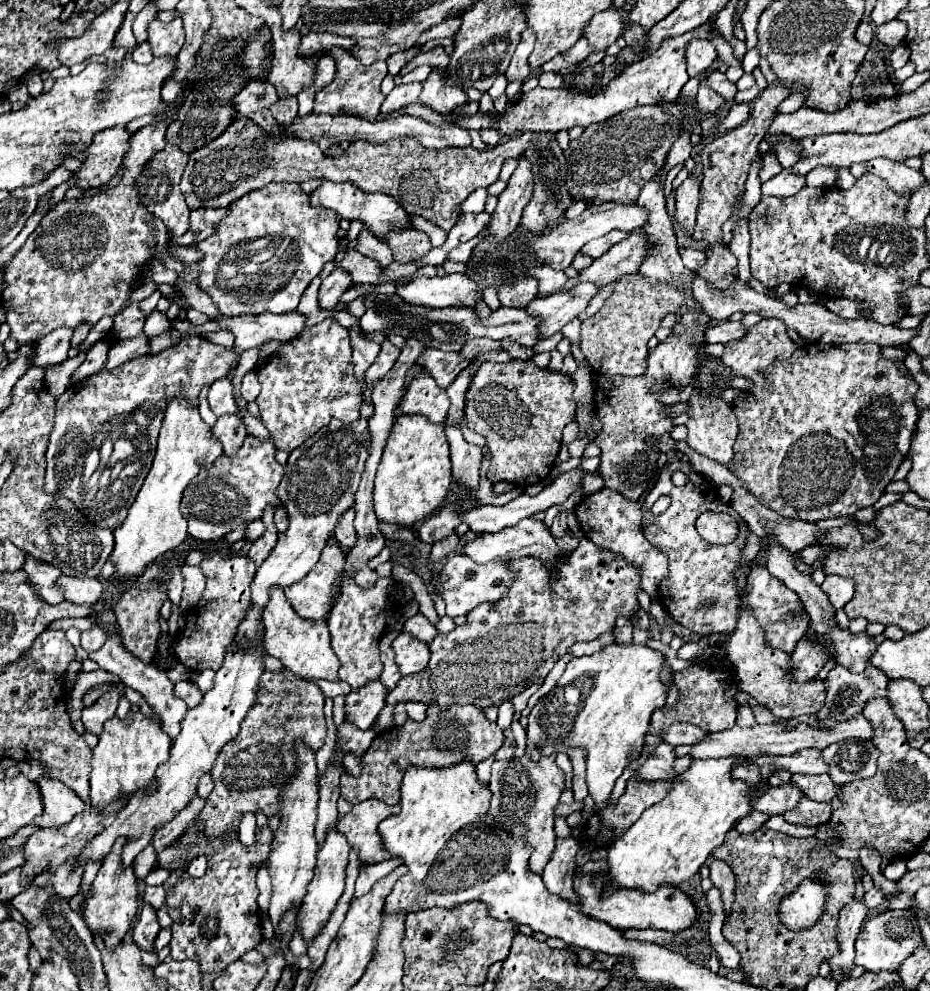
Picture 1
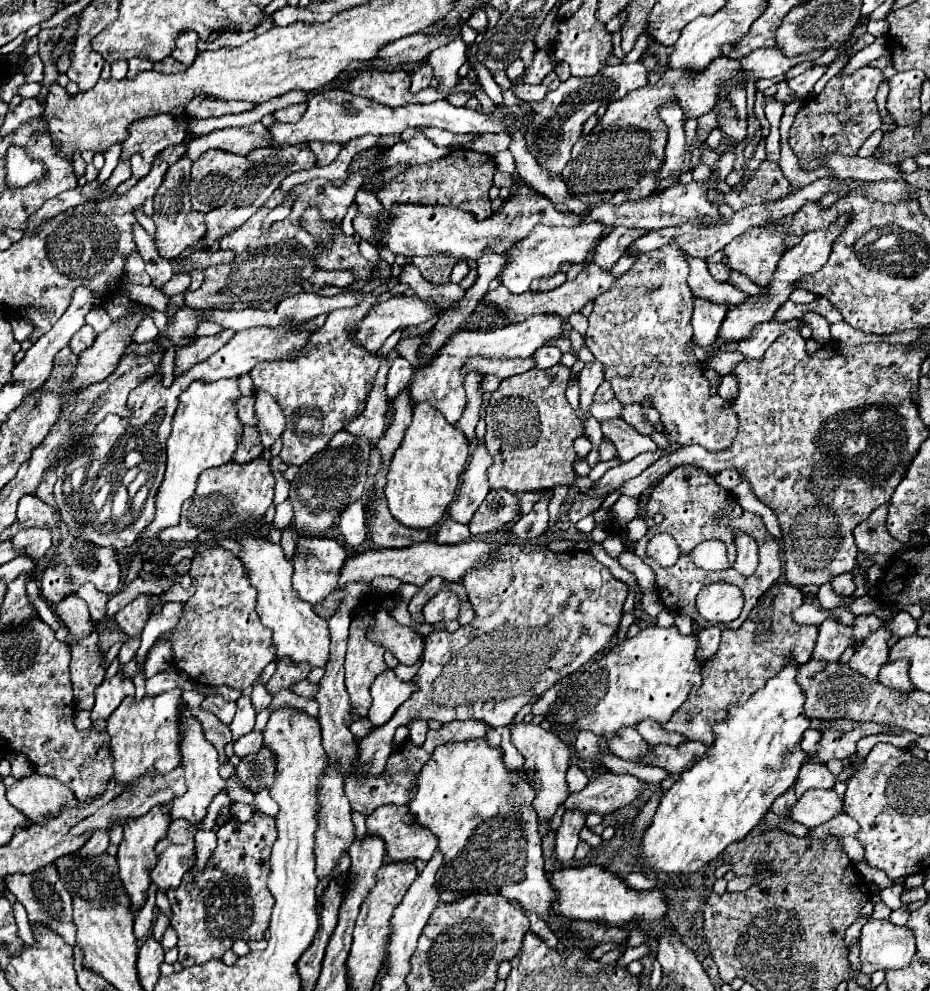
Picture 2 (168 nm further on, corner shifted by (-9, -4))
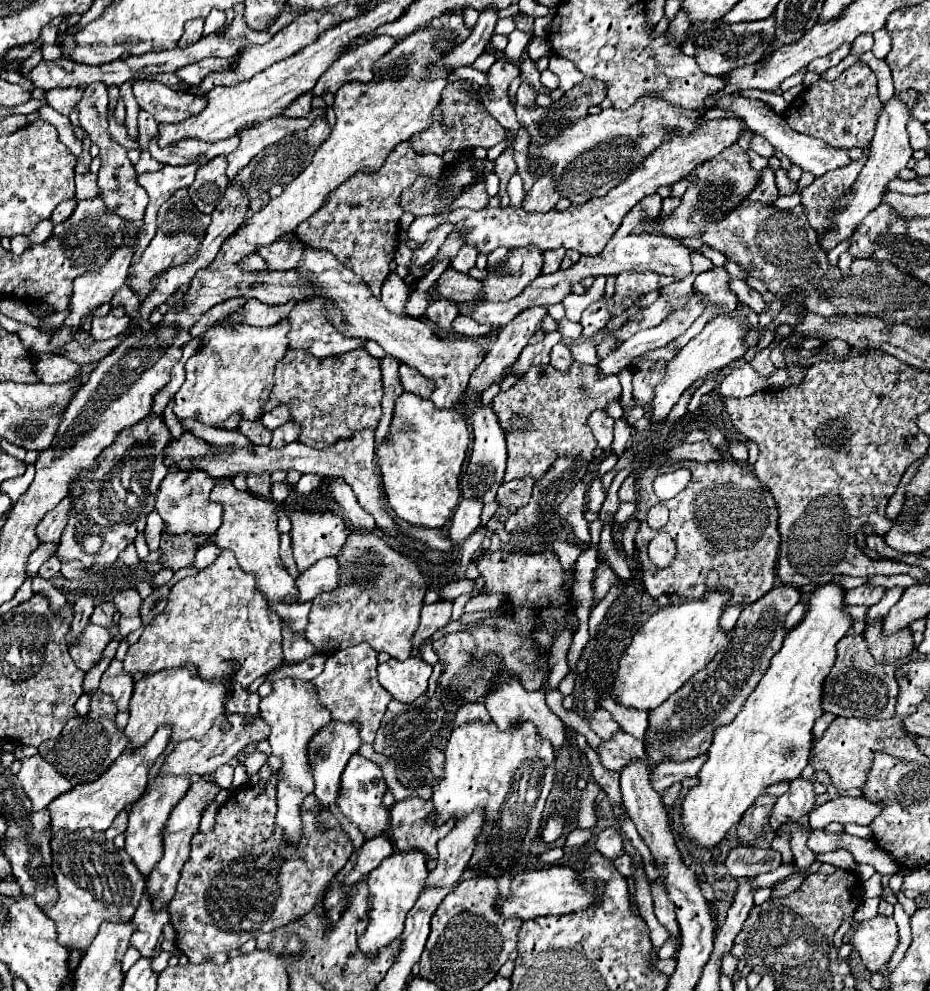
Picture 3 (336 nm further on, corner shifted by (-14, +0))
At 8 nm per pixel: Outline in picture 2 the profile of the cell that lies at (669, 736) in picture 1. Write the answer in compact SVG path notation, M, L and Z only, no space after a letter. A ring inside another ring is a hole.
M650 719L642 721L642 723L636 727L636 731L638 731L648 743L652 743L652 745L672 745L672 747L678 747L678 745L682 745L682 743L688 741L684 735L678 735L678 733L674 733L674 731L666 731L666 729L662 729L658 723L654 723L654 721L650 721Z

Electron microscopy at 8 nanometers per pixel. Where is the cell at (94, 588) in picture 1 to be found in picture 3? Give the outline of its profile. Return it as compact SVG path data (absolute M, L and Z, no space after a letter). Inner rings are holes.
M113 603L97 605L95 611L93 611L93 615L91 615L91 623L101 625L105 629L111 629L113 627L113 615L115 615L115 605Z

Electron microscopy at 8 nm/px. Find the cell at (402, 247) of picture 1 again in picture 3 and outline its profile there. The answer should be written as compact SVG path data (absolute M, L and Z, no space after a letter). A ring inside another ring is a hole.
M433 301L433 303L429 303L429 307L427 307L427 311L425 311L425 317L431 321L431 323L435 323L437 325L437 329L439 329L439 335L449 335L451 331L453 331L453 327L451 327L451 323L453 323L453 319L459 315L459 311L457 311L457 303L453 303L453 301Z

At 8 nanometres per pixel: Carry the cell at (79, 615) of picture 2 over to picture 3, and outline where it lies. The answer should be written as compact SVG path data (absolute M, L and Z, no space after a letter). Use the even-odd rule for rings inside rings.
M87 625L83 637L81 637L81 643L79 645L71 645L69 643L69 655L73 657L75 665L89 673L103 657L103 649L107 647L107 643L111 641L109 637L109 631L99 627L99 625Z

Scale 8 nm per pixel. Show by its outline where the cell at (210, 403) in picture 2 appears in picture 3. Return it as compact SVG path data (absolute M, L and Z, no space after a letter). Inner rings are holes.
M241 309L229 313L203 335L203 347L185 363L185 383L175 393L175 415L193 417L205 425L219 425L233 413L243 413L245 419L261 417L261 397L269 397L273 387L273 371L277 361L289 347L289 323L281 319L271 327L251 327L243 323Z

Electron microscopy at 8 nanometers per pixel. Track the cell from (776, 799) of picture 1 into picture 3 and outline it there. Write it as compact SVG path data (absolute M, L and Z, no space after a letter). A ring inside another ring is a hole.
M835 797L833 801L827 801L825 805L817 807L809 813L809 825L811 829L823 829L829 823L837 821L841 825L855 823L855 825L871 825L871 821L881 813L877 803L867 801L865 797Z

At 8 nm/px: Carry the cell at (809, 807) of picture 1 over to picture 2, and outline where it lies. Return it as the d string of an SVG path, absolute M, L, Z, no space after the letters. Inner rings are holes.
M838 813L836 819L822 823L814 829L808 829L810 837L826 837L826 835L854 835L854 831L858 831L858 823L854 823L852 817L848 817L846 813Z

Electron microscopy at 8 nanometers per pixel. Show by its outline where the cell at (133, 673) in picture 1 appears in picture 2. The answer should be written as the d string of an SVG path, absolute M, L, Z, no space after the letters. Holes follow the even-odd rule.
M182 705L180 727L182 727L180 753L182 753L182 767L186 771L186 785L188 785L188 789L186 789L184 795L180 795L180 797L176 797L172 801L170 815L172 815L172 819L184 817L190 823L200 823L202 817L206 815L206 809L208 809L212 797L224 789L224 781L218 775L218 767L220 767L218 751L216 751L216 747L210 741L206 741L204 729L202 729L200 721L194 717L194 713L192 713L192 709L188 705Z

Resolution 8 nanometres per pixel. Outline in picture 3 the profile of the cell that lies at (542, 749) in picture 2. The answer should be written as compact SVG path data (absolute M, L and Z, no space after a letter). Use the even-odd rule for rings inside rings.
M501 671L499 679L495 679L495 691L491 691L491 695L487 695L487 699L483 699L491 719L497 723L499 729L507 729L511 725L517 725L521 719L523 721L531 721L535 723L537 731L541 733L543 739L551 741L551 745L555 749L559 749L565 743L565 725L563 721L545 705L545 693L543 689L539 691L527 691L519 679L515 679L515 675L511 675L509 671Z

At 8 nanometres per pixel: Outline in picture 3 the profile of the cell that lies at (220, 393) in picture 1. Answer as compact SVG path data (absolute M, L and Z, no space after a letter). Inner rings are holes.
M277 405L273 411L269 411L269 413L265 413L263 417L261 417L261 423L267 427L267 429L277 429L279 425L283 425L283 423L287 423L287 421L291 421L293 417L291 417L291 413L289 413L289 409L285 407L285 405Z

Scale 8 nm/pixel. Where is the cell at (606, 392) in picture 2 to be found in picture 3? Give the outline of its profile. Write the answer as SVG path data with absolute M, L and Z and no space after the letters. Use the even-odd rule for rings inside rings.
M573 363L569 373L559 373L555 367L539 365L531 367L519 383L509 391L501 391L493 399L493 409L507 437L507 471L505 481L521 479L531 475L535 481L551 467L557 457L573 455L585 461L593 459L593 449L597 447L587 417L595 409L603 409L607 403L619 399L621 383L617 375L607 379L597 377L597 365ZM545 419L545 427L543 427Z

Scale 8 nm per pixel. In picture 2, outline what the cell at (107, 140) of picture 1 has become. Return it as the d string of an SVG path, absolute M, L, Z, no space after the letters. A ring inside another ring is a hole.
M154 115L154 117L138 119L138 121L134 121L130 125L128 137L122 141L122 155L120 155L120 159L130 159L134 153L140 153L146 163L152 163L154 155L162 153L162 149L166 149L170 145L182 143L186 135L188 135L186 121L176 121L172 115Z

